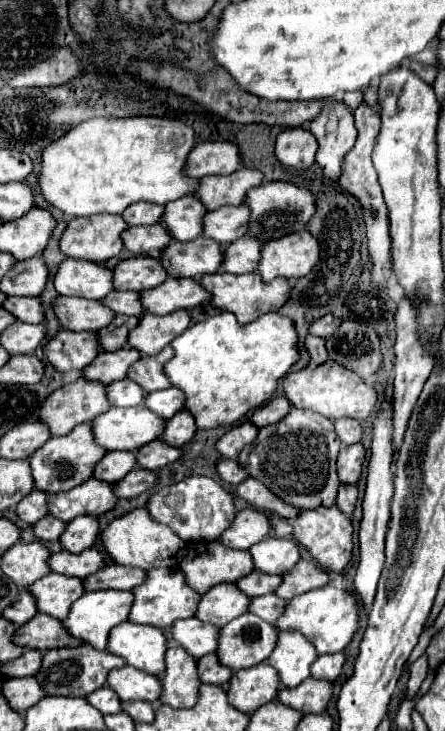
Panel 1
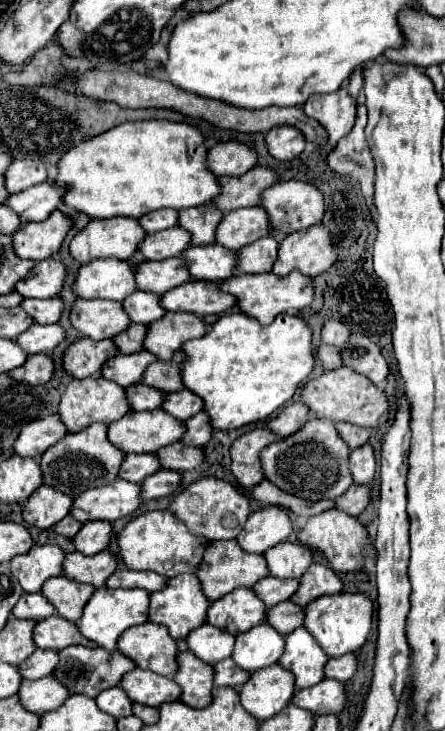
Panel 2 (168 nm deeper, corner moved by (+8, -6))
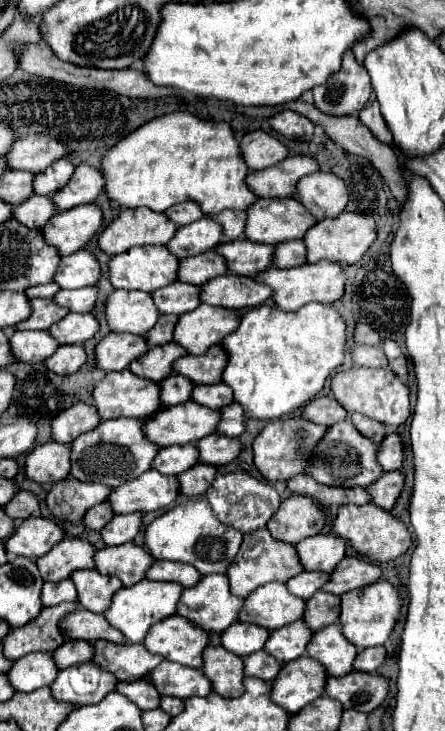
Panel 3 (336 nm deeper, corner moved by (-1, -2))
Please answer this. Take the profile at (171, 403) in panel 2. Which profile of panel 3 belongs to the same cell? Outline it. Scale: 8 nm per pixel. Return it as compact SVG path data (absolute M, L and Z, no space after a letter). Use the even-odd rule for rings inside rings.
M224 382L210 384L210 386L196 386L192 392L192 400L212 410L220 410L234 400L234 392Z

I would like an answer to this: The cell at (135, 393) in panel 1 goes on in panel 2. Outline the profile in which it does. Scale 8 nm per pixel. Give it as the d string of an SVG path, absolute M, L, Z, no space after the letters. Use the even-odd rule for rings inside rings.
M143 382L129 386L125 394L131 410L155 410L163 402L163 392L157 392L155 388L145 386Z

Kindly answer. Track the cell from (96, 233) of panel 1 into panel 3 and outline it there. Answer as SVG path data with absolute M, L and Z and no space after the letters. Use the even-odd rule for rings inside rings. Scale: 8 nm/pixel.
M150 208L122 210L120 216L100 234L98 244L106 254L120 254L132 246L168 244L178 226L166 214Z

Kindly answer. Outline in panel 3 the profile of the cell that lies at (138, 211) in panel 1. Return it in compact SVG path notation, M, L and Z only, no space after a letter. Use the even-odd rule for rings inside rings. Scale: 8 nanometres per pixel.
M196 202L176 204L176 206L168 208L164 214L166 214L176 226L186 226L186 224L192 224L192 222L204 218L204 212L198 208Z

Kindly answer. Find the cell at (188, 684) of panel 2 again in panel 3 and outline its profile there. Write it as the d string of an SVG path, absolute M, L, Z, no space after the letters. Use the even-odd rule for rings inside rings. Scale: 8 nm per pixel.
M208 646L204 652L202 672L212 680L214 692L226 698L244 694L244 658L228 652L222 646Z

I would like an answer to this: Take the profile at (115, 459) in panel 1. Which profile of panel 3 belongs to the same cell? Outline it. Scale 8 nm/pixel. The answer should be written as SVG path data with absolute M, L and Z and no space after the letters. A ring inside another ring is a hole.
M194 444L184 446L170 446L162 448L158 452L158 458L154 460L154 470L170 476L178 476L190 468L194 468L200 462L198 448Z

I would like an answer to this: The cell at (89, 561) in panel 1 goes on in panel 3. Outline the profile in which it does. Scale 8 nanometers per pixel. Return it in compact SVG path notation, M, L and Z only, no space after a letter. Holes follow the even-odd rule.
M128 542L124 546L108 546L96 552L96 570L108 576L118 576L124 586L134 586L136 582L146 578L148 568L154 558L146 552L144 546L136 546Z

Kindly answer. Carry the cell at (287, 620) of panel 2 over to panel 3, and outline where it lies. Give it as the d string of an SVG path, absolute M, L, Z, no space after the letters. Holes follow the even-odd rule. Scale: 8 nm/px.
M316 592L308 602L306 602L306 614L304 622L314 628L326 628L338 620L340 614L340 596L334 596L330 592Z

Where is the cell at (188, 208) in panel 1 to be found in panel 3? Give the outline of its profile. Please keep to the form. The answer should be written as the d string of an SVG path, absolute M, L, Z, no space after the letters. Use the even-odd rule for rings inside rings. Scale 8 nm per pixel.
M226 210L220 212L218 216L210 216L218 224L224 226L224 240L236 240L244 236L244 226L246 226L246 212L238 210Z

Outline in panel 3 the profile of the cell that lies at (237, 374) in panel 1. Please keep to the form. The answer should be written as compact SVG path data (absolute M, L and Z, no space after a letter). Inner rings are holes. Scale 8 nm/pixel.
M312 302L296 312L282 312L262 304L248 310L238 330L222 340L230 356L222 382L234 390L234 402L242 404L248 418L282 418L324 388L324 382L344 362L344 344L346 322L334 306Z

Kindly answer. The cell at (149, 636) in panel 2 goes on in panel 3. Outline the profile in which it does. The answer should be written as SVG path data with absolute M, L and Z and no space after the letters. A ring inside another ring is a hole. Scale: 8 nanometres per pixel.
M174 614L150 628L144 646L152 654L160 654L166 660L202 668L202 652L208 646L208 640L210 634L202 626Z

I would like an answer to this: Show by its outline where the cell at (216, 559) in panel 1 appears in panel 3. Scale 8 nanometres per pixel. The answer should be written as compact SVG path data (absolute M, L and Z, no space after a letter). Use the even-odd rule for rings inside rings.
M262 528L250 534L244 534L244 542L242 548L234 560L234 564L230 564L228 568L228 578L230 578L230 590L240 596L246 598L248 594L252 594L258 586L264 586L268 582L282 582L282 580L290 580L294 578L298 572L302 572L302 562L298 558L298 552L292 544L282 542L272 538L272 534Z

